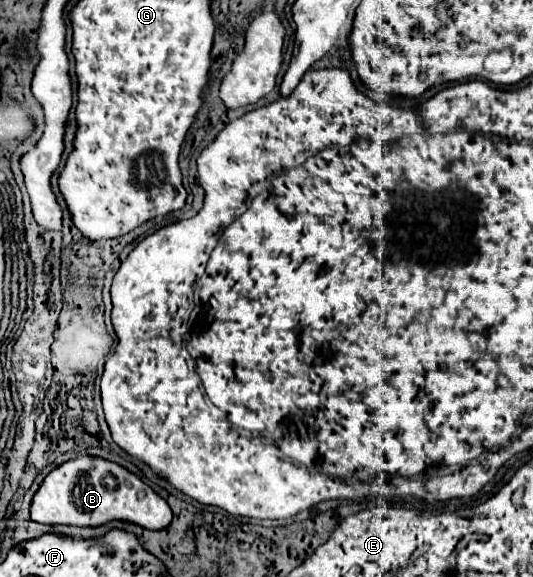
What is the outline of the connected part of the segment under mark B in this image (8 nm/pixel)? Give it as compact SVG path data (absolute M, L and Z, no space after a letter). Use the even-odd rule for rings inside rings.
M77 458L55 468L31 504L31 520L51 526L103 526L113 520L131 522L147 530L163 530L169 526L173 514L163 498L159 498L147 484L127 472L115 462L103 458Z

